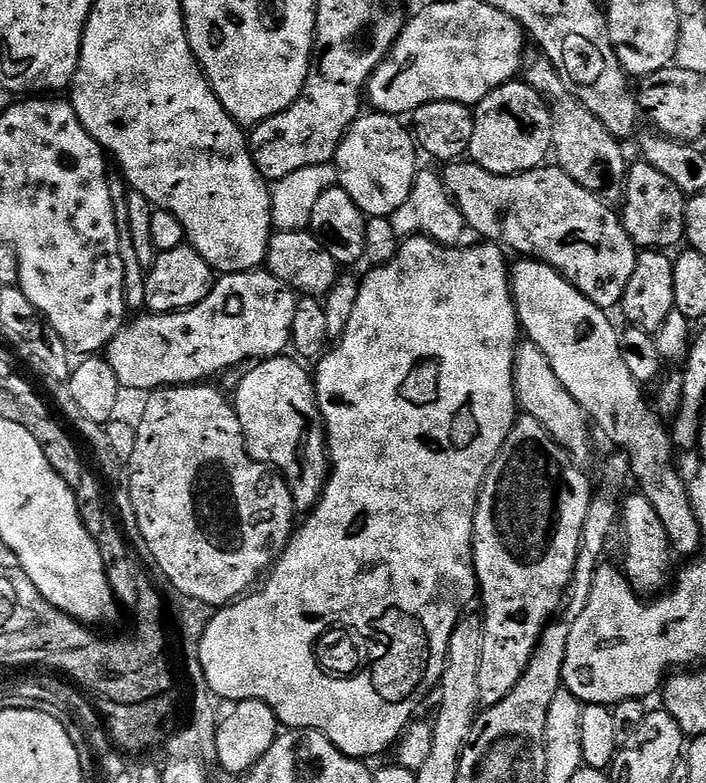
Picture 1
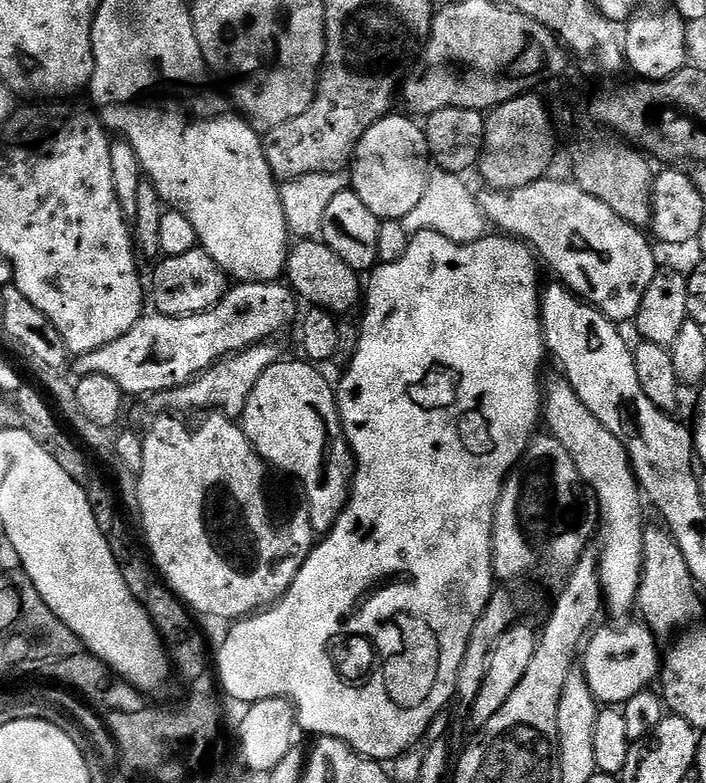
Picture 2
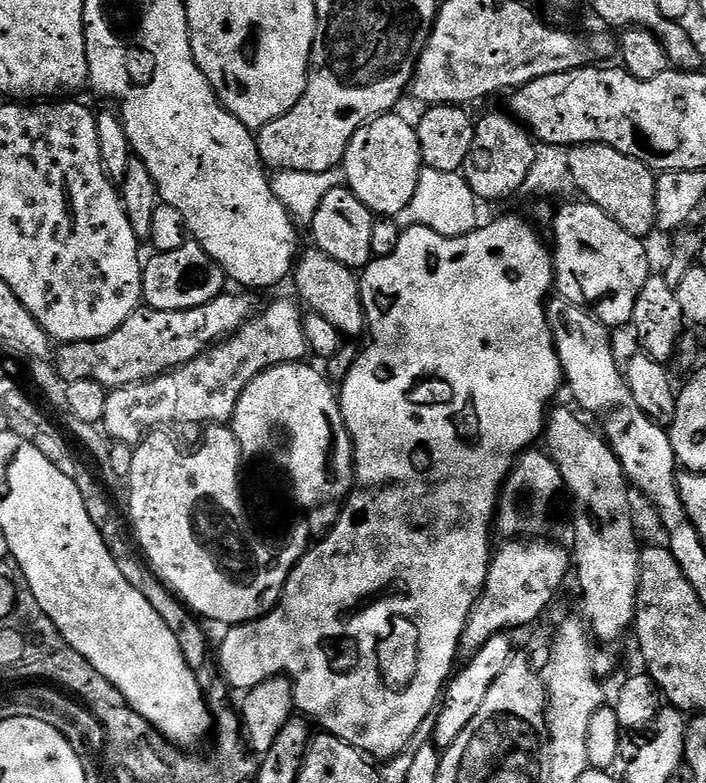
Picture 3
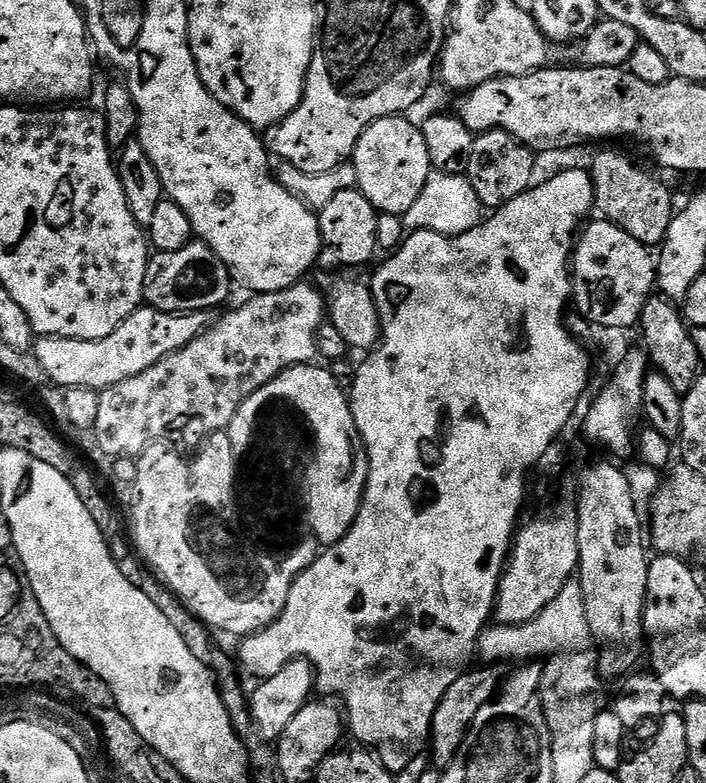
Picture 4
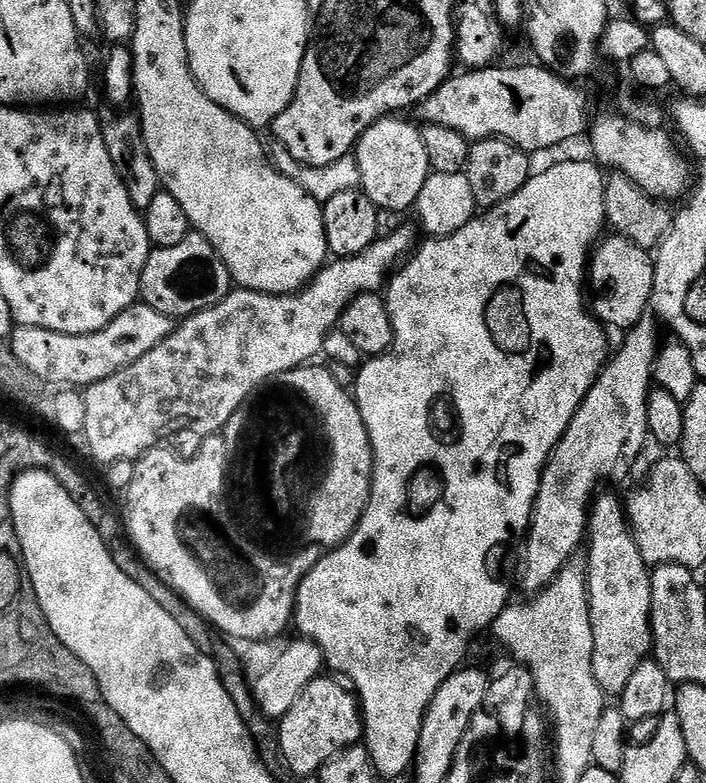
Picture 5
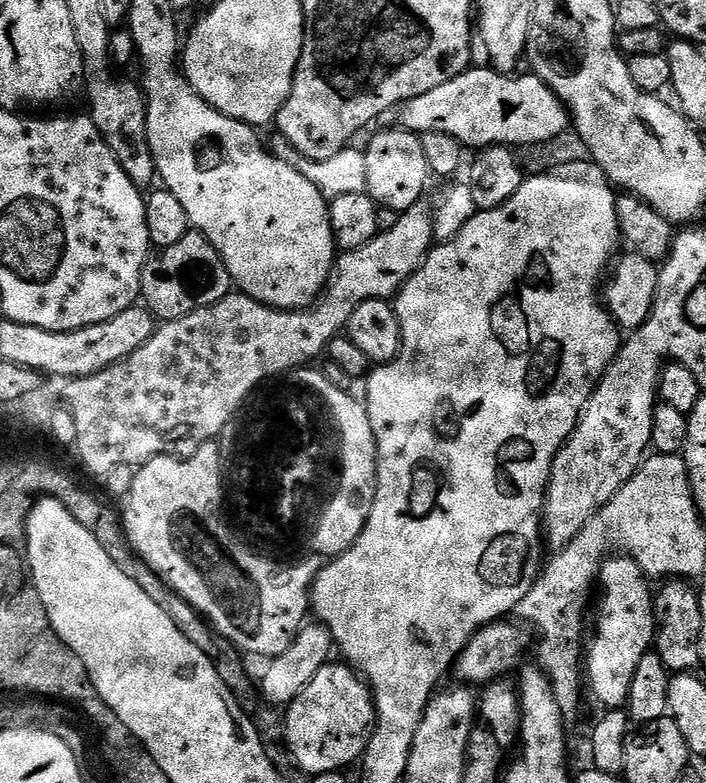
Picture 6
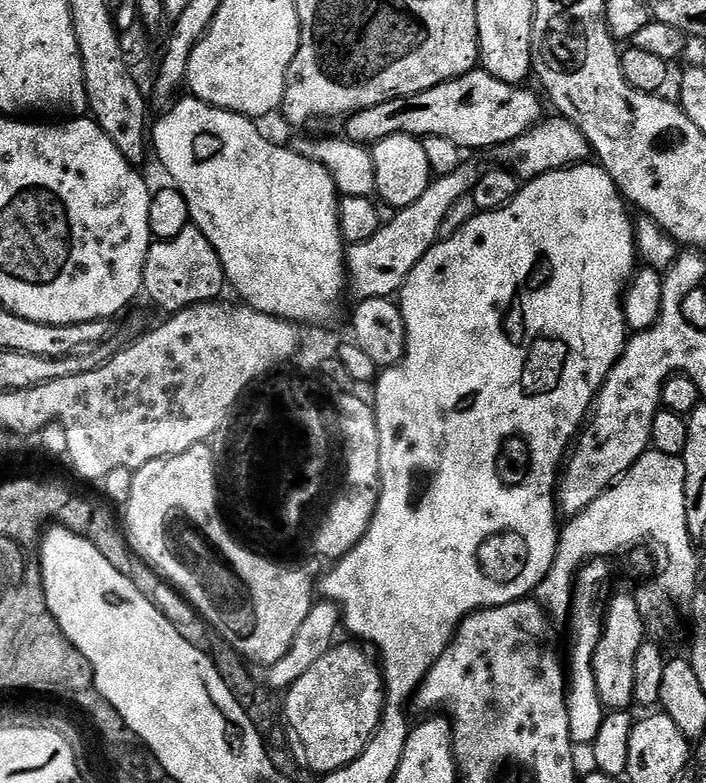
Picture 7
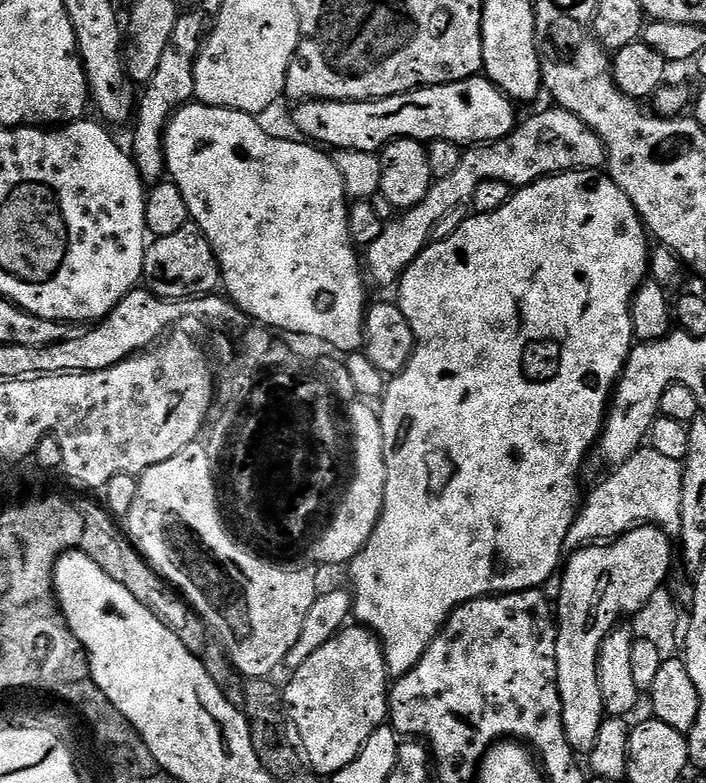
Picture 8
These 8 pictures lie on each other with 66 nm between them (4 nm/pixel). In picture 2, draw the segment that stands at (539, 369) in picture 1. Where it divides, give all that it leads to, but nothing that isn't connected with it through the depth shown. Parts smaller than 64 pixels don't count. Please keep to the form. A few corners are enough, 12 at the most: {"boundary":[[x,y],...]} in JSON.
{"boundary":[[557,378],[542,424],[596,495],[603,599],[635,605],[640,485],[622,442]]}

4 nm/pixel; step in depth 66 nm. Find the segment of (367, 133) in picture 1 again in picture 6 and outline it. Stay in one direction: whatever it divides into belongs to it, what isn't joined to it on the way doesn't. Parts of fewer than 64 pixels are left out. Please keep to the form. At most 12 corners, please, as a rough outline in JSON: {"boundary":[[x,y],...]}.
{"boundary":[[380,130],[364,152],[368,195],[402,213],[430,181],[415,132]]}

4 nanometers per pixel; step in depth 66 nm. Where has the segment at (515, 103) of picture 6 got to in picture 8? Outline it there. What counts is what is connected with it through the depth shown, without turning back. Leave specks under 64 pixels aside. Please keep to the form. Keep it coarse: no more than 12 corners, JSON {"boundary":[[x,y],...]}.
{"boundary":[[487,76],[377,100],[301,100],[301,137],[492,144],[517,105]]}

